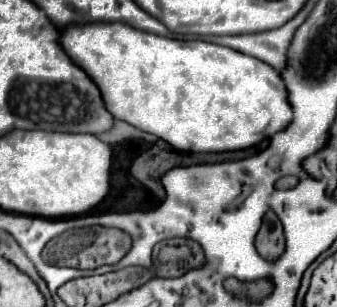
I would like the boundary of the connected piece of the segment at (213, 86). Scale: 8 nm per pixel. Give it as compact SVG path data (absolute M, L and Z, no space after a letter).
M83 24L83 26L73 26L61 32L61 44L67 48L67 54L71 56L71 60L85 68L89 72L89 76L93 76L93 80L97 80L101 94L105 96L105 104L109 104L109 112L113 112L113 116L117 116L117 120L129 122L131 126L149 132L157 138L163 138L165 142L169 142L175 150L181 152L231 152L231 150L245 150L251 146L257 146L267 138L271 138L277 132L283 132L291 120L293 120L293 108L287 100L287 90L285 90L285 82L281 78L281 74L277 70L273 70L269 64L241 54L233 48L227 46L219 46L219 44L211 44L211 42L203 42L203 40L173 40L173 38L165 38L165 36L157 36L157 34L147 34L147 32L137 32L133 28L129 28L127 24Z

